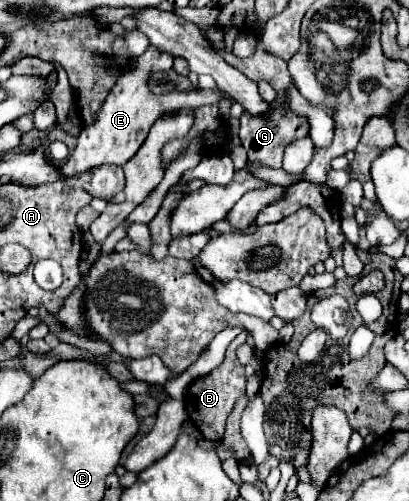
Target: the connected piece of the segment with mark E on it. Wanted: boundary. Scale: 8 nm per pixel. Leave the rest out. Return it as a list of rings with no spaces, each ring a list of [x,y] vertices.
[[[150,45],[144,54],[136,58],[134,68],[122,72],[122,76],[116,80],[114,88],[110,90],[108,98],[104,100],[102,108],[98,110],[98,116],[94,118],[94,122],[90,126],[84,126],[80,136],[78,136],[78,144],[72,152],[72,156],[68,158],[68,162],[62,166],[62,172],[66,176],[74,176],[80,172],[86,172],[90,168],[102,166],[102,164],[126,164],[142,146],[142,142],[146,140],[146,134],[150,130],[150,126],[166,112],[170,110],[182,110],[182,108],[198,108],[204,104],[218,104],[218,100],[222,96],[228,94],[220,94],[220,92],[194,92],[194,90],[168,90],[162,94],[154,94],[150,90],[150,76],[152,72],[166,72],[172,70],[172,62],[174,56],[169,53],[162,52],[156,47]]]

